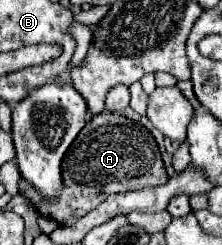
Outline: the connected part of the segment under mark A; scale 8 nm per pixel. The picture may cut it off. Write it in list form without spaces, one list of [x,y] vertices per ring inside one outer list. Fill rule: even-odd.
[[[103,112],[99,116],[93,116],[83,126],[79,136],[67,150],[63,158],[63,180],[63,196],[55,200],[55,204],[45,204],[45,200],[39,200],[39,194],[35,192],[35,188],[31,188],[31,184],[27,184],[27,180],[19,182],[19,192],[29,198],[29,202],[41,216],[49,216],[61,226],[71,226],[91,208],[97,208],[105,200],[105,196],[119,192],[119,186],[161,186],[169,182],[169,176],[151,132],[121,114]]]

